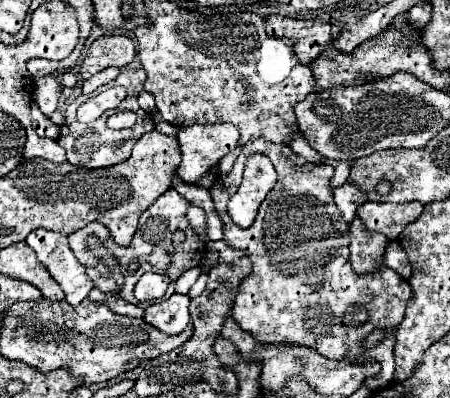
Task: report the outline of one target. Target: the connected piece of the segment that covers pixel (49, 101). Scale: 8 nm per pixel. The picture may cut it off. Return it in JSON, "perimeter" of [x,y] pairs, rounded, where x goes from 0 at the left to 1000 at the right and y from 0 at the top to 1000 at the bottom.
{"perimeter":[[[111,191],[76,201],[76,236],[71,236],[71,246],[84,261],[84,271],[93,271],[93,281],[102,291],[111,291],[124,276],[133,231],[138,231],[138,216],[129,211],[129,201],[120,201]]]}

